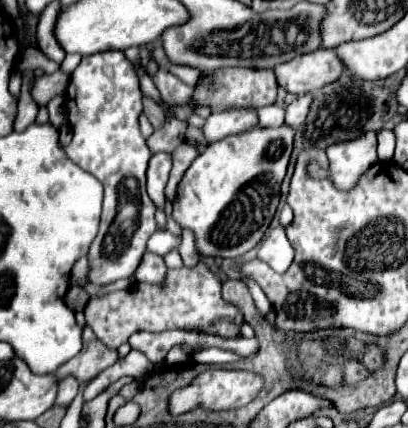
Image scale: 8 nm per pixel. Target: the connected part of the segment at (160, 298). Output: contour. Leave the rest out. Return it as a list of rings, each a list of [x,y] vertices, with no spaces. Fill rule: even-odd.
[[[201,261],[191,269],[167,269],[167,277],[159,285],[135,281],[125,291],[111,291],[103,297],[89,299],[85,307],[85,319],[101,342],[111,349],[117,349],[137,331],[179,329],[217,335],[223,339],[237,339],[241,337],[243,311],[237,305],[223,301],[219,275]]]

